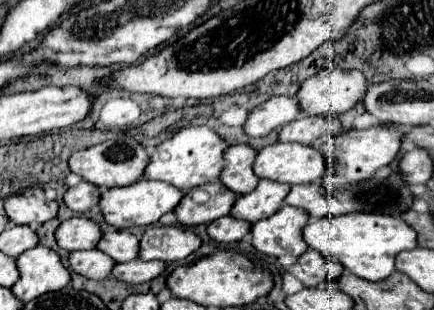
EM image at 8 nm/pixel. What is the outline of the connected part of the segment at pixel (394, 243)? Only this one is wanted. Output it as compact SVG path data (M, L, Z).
M348 213L340 217L312 219L304 227L304 239L310 249L342 263L348 271L366 281L382 281L384 277L390 277L392 271L396 271L398 253L418 247L414 229L408 229L400 217L380 213Z

